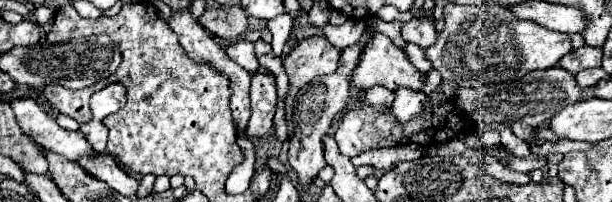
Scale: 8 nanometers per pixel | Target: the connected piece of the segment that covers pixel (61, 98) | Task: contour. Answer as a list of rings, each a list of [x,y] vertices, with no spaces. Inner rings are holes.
[[[102,82],[102,86],[90,86],[84,90],[68,90],[62,86],[46,86],[44,96],[48,98],[48,102],[62,114],[72,116],[76,122],[90,122],[92,114],[90,114],[90,96],[98,90],[102,90],[106,86],[106,82]]]

